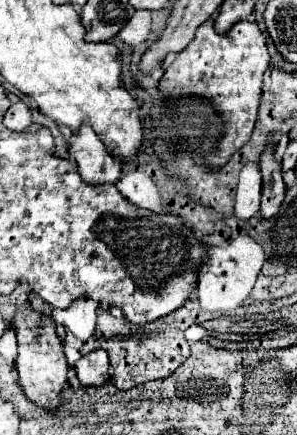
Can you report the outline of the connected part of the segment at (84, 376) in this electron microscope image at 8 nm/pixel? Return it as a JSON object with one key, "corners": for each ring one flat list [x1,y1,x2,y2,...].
{"corners":[[97,349,79,361,75,371,83,387,101,387,109,381,109,367,109,355,103,349]]}

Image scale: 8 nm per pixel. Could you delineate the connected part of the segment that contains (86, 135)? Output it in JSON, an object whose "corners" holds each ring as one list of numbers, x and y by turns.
{"corners":[[83,127,69,141,69,155,79,165,79,175,89,185,115,185,121,179,121,163,115,163,111,155,107,155,103,141,91,131,91,127]]}

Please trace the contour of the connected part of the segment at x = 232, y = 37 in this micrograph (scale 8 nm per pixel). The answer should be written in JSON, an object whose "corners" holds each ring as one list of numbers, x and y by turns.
{"corners":[[211,17,203,27,199,27,195,39,177,53,177,59,165,69,159,89,165,97,205,95,213,99,213,105,225,121,225,131,219,143,219,151,215,155,209,155,205,163,217,169,251,137,261,101,263,73,269,67,269,51,265,35,257,27,257,23,239,21,225,35,219,35,213,23,215,17]]}

